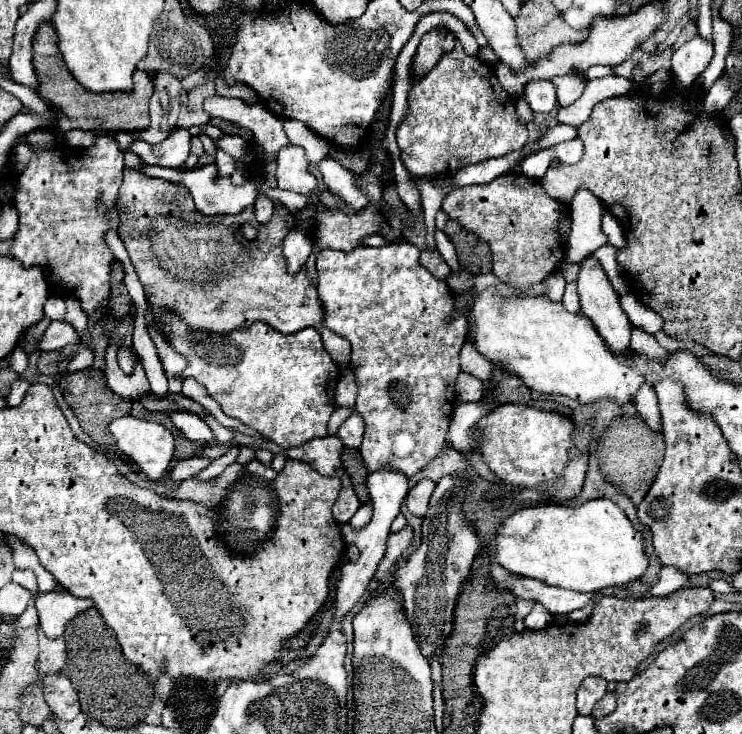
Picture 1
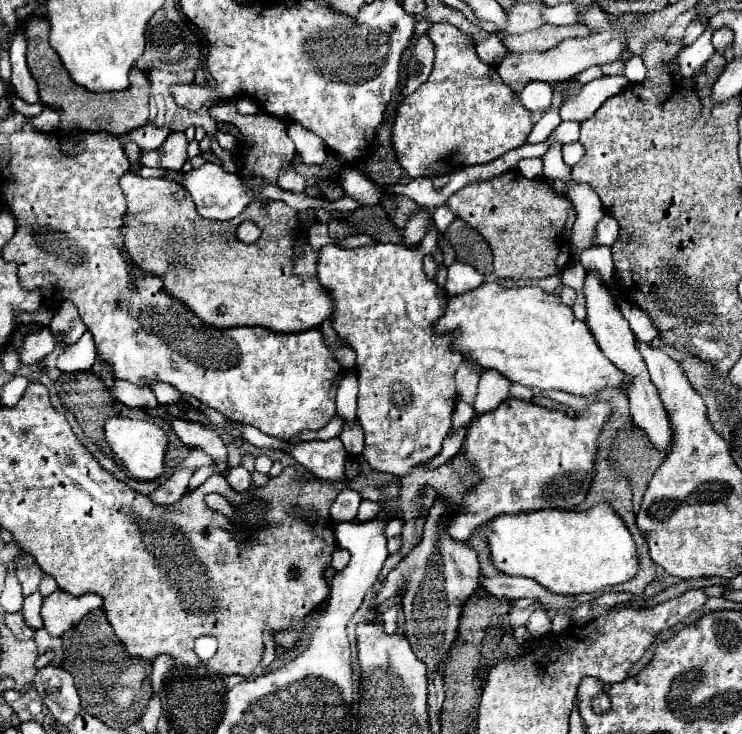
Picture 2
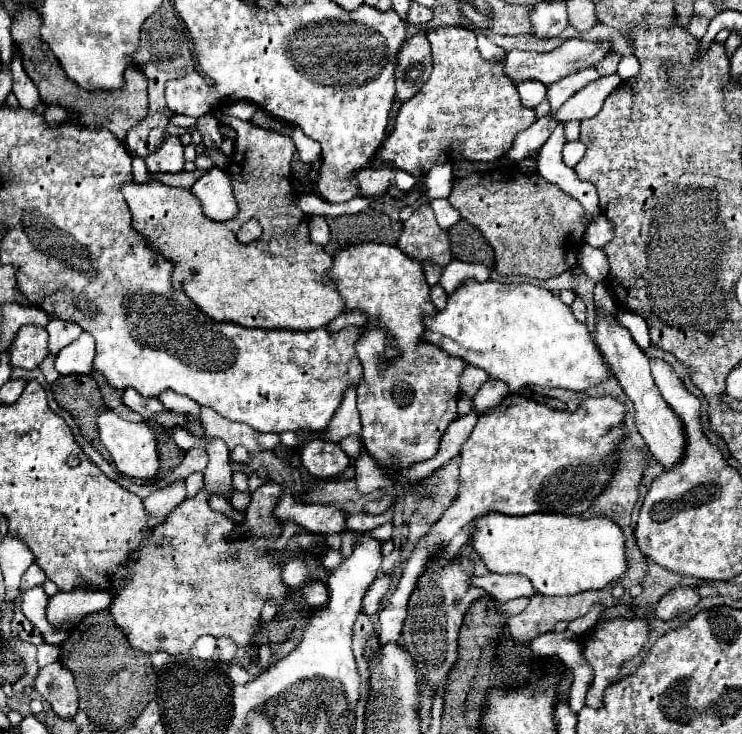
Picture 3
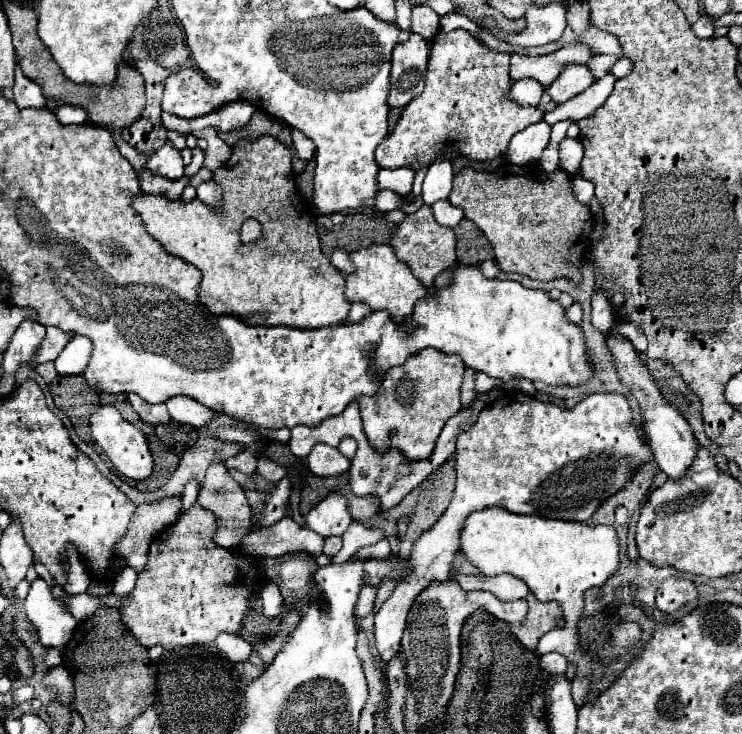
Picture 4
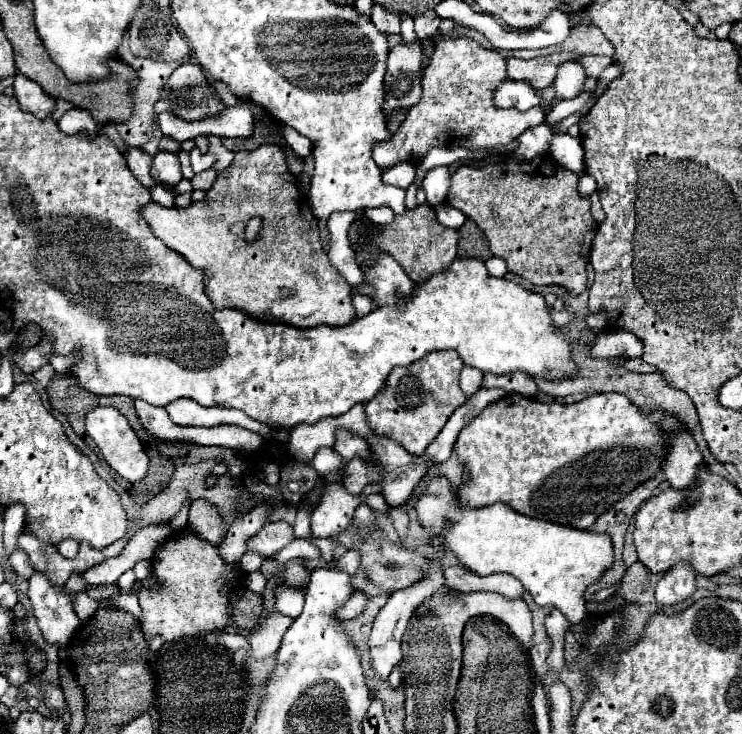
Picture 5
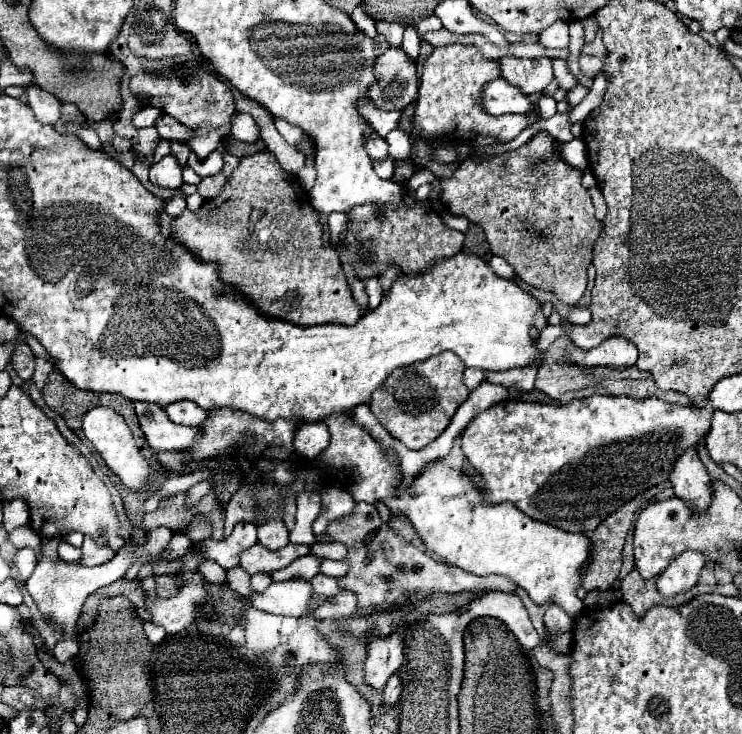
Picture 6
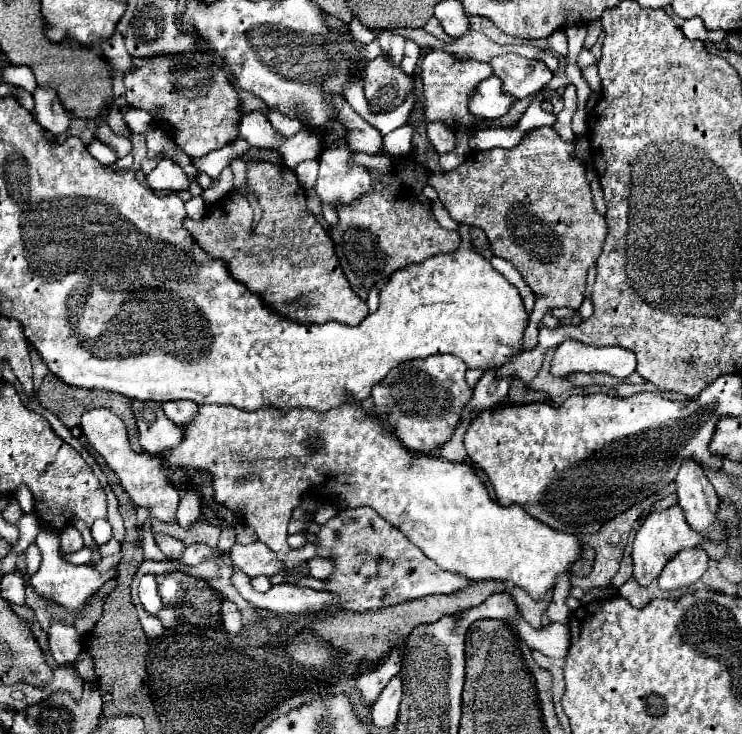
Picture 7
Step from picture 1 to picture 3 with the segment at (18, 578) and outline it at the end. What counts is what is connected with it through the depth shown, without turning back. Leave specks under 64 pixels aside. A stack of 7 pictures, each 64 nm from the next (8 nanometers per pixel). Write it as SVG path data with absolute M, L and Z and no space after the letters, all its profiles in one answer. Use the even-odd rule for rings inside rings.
M32 564L32 566L26 570L26 574L22 576L20 590L22 590L22 592L28 592L30 588L40 586L40 584L44 584L44 570L38 568L38 564Z

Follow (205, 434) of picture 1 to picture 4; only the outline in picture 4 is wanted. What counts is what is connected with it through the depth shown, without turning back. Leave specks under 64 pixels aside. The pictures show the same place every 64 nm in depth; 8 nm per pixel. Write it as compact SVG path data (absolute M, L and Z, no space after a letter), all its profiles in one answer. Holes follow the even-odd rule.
M216 458L208 472L206 472L206 478L204 478L204 484L202 484L202 490L198 494L198 502L212 510L218 518L218 532L214 536L214 542L218 546L226 546L226 548L234 548L234 546L240 546L242 538L250 532L250 526L252 526L252 514L250 514L250 506L248 506L248 500L244 496L244 490L240 488L240 484L228 474L228 468L224 466L224 460L222 458Z

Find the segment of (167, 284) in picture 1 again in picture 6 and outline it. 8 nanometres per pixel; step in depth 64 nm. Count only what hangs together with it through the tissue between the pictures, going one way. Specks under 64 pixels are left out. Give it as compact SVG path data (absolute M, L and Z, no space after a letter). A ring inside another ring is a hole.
M264 150L254 156L240 158L238 168L232 172L220 194L204 200L198 212L192 214L186 208L178 218L170 218L168 214L158 214L156 218L160 234L164 238L172 238L178 244L186 246L186 250L194 254L198 262L216 264L220 282L236 290L250 304L254 304L254 308L260 310L262 316L286 320L296 326L354 324L364 312L352 298L336 250L322 244L322 226L318 222L318 212L314 212L314 208L308 204L308 198L300 196L300 192L302 188L298 178L282 170L276 156L270 150ZM254 208L262 212L262 218L258 224L258 232L248 234L248 216Z

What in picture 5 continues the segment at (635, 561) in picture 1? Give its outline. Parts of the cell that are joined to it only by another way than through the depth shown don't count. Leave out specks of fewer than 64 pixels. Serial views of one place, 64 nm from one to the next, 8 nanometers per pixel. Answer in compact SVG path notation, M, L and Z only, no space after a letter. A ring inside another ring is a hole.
M444 478L430 482L426 492L418 498L416 510L420 522L430 528L432 536L442 530L446 518L450 520L444 544L474 574L490 576L506 572L516 576L532 594L536 604L558 608L570 624L582 622L586 614L586 588L596 584L614 564L614 544L608 534L592 534L588 530L530 518L504 504L462 510L456 494L448 490L448 482Z

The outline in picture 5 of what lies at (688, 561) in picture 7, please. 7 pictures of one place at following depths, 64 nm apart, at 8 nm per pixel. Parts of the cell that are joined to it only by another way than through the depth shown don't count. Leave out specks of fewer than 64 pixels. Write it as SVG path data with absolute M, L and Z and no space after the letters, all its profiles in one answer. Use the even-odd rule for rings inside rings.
M688 566L670 568L664 578L656 586L656 602L658 606L674 606L684 602L696 592L696 574Z

